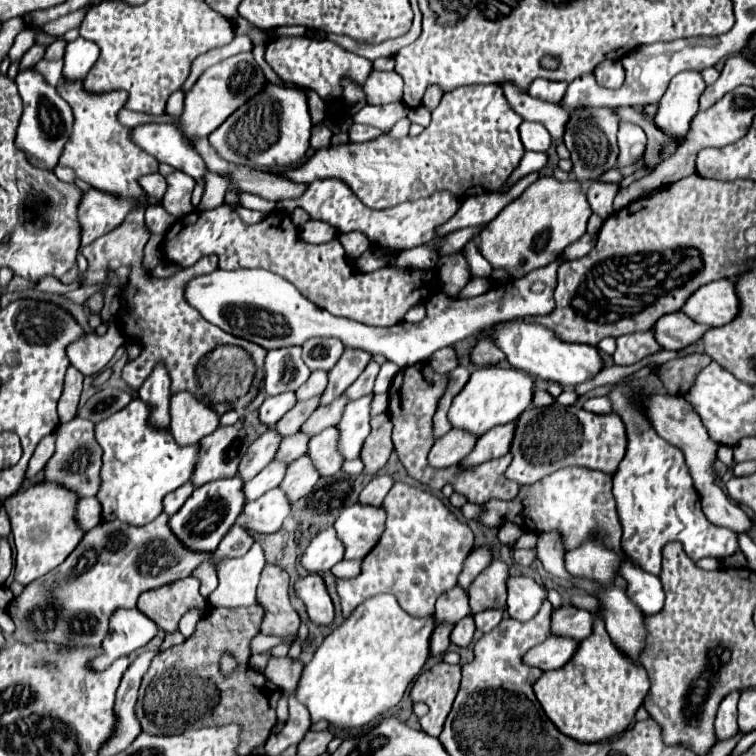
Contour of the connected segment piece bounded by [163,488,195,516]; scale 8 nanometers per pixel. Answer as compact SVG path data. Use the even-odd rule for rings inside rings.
M179 488L179 490L173 490L171 494L167 494L165 498L163 498L163 512L165 514L175 514L183 504L185 504L185 500L191 496L191 492L193 492L195 488Z

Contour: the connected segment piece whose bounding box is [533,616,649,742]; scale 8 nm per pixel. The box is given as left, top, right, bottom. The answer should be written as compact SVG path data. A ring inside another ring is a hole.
M597 616L591 636L579 642L573 658L557 670L543 672L533 684L533 690L545 714L563 734L575 740L595 742L623 732L633 722L635 710L649 690L649 678L641 664L635 664L613 644L605 630L605 620Z

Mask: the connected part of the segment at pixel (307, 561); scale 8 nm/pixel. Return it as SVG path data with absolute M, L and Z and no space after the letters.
M327 528L309 542L301 556L301 566L311 574L319 574L329 570L339 560L343 560L343 544L337 540L335 530Z

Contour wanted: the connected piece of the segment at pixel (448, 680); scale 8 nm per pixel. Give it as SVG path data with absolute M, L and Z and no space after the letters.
M437 662L431 670L425 670L413 684L409 698L421 700L429 706L429 714L421 718L421 728L431 734L439 736L443 722L451 710L451 704L457 696L461 682L461 666Z

